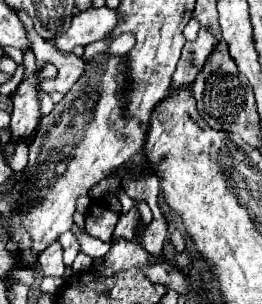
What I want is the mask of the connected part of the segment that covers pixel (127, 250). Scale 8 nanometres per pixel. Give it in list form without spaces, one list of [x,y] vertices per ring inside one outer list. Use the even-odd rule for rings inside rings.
[[[116,240],[110,248],[110,252],[104,258],[104,268],[102,274],[112,276],[118,270],[128,270],[128,268],[142,268],[148,262],[156,260],[154,256],[150,256],[142,246],[138,246],[136,242],[130,240]]]

